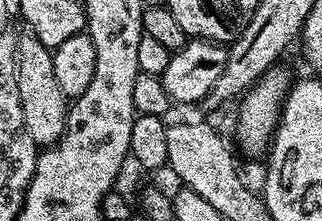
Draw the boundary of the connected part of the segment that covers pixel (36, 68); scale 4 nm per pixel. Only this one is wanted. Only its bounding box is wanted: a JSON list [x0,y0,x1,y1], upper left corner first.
[16,34,68,146]

